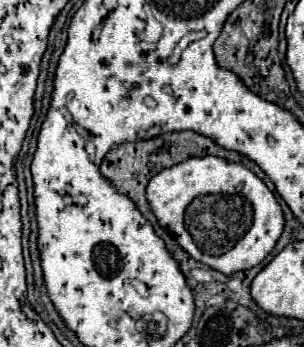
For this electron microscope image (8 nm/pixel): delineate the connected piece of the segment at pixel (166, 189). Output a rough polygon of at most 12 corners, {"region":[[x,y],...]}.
{"region":[[244,164],[162,170],[146,198],[194,260],[258,266],[282,208]]}

